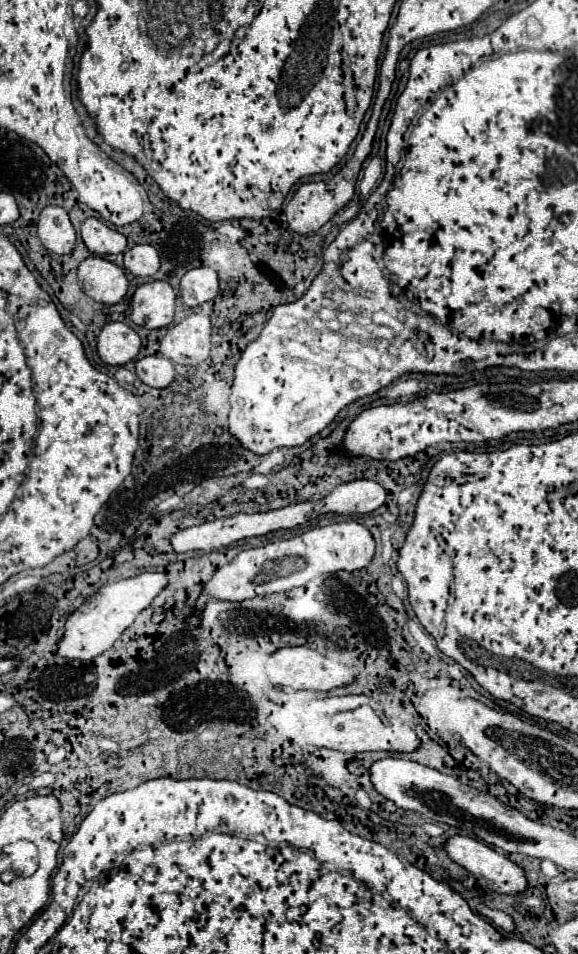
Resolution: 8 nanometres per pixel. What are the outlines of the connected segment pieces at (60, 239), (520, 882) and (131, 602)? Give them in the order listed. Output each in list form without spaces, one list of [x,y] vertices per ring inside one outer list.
[[[45,206],[39,214],[37,236],[53,254],[69,254],[75,246],[75,228],[61,206]]]
[[[455,834],[443,844],[443,848],[447,850],[447,854],[453,862],[457,862],[465,870],[469,870],[477,878],[477,882],[487,890],[493,890],[499,894],[519,894],[527,888],[527,880],[525,880],[523,870],[517,864],[513,864],[507,856],[495,852],[493,848],[489,848],[485,842],[481,842],[477,838]]]
[[[143,572],[135,578],[125,578],[113,584],[105,584],[103,590],[93,594],[83,602],[79,610],[75,610],[65,624],[65,634],[59,642],[57,654],[73,660],[93,660],[105,650],[109,650],[115,640],[133,624],[139,612],[143,612],[161,590],[165,590],[167,578],[163,572]]]

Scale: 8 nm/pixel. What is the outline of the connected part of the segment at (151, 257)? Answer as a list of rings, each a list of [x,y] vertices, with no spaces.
[[[137,244],[125,252],[125,268],[135,276],[153,276],[159,270],[159,254],[149,244]]]

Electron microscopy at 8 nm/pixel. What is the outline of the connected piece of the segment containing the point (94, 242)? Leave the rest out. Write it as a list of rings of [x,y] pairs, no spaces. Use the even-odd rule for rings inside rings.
[[[87,218],[83,222],[81,238],[83,238],[87,250],[97,256],[121,254],[127,250],[127,238],[97,218]]]

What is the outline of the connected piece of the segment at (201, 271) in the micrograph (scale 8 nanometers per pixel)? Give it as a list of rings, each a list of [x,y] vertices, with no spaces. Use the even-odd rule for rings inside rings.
[[[207,266],[193,268],[181,278],[179,290],[181,290],[181,300],[185,306],[189,308],[201,306],[203,302],[209,302],[219,294],[217,272]]]

